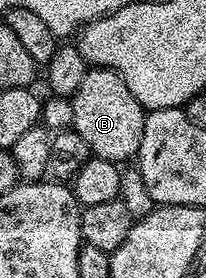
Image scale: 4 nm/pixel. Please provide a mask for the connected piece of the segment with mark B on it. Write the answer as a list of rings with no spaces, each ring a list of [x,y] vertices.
[[[92,67],[86,77],[82,77],[82,85],[78,85],[70,100],[73,107],[71,130],[86,141],[95,158],[124,165],[127,159],[135,160],[139,156],[146,108],[130,89],[126,89],[126,81],[122,81],[117,71],[109,67]]]

